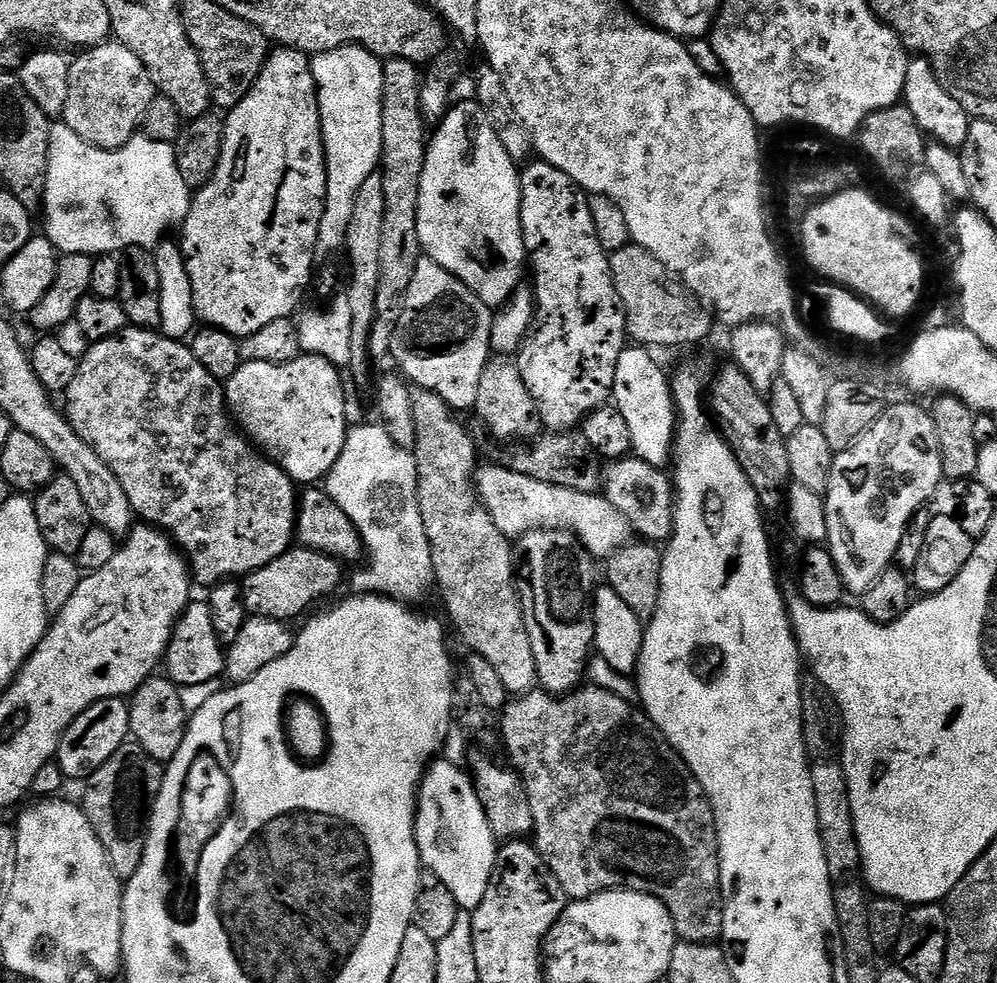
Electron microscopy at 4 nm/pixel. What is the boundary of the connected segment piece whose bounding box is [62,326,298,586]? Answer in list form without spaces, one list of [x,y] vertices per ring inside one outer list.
[[[129,326],[105,340],[97,340],[91,345],[92,348],[78,360],[78,367],[74,374],[74,382],[70,382],[66,393],[63,411],[78,438],[86,442],[97,452],[98,457],[106,464],[121,480],[122,488],[126,490],[126,496],[130,500],[135,515],[143,523],[160,529],[177,548],[180,549],[188,566],[191,579],[196,580],[203,586],[220,584],[223,580],[236,580],[248,576],[254,570],[274,562],[288,549],[293,547],[294,533],[296,530],[296,510],[298,507],[297,485],[284,473],[284,471],[272,463],[267,456],[261,454],[241,433],[237,425],[230,419],[230,413],[224,399],[224,384],[214,378],[194,358],[191,347],[179,340],[171,340],[161,335],[159,331],[150,328],[137,328]]]

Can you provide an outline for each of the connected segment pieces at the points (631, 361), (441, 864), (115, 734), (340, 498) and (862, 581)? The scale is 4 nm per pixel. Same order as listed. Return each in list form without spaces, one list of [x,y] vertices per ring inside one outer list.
[[[640,346],[625,347],[623,354],[618,358],[618,370],[614,370],[611,399],[622,418],[626,418],[632,452],[650,466],[663,469],[667,460],[669,463],[670,453],[674,448],[678,417],[676,405],[672,401],[669,373],[664,373],[656,365],[656,360],[651,354],[653,355],[651,351]]]
[[[443,758],[433,759],[428,765],[418,789],[416,798],[416,845],[420,851],[420,862],[425,869],[433,872],[435,879],[454,894],[456,904],[462,910],[471,910],[482,902],[486,895],[486,886],[490,882],[490,874],[496,865],[498,841],[492,833],[490,822],[482,810],[482,802],[478,802],[476,786],[472,777],[464,768],[459,768]]]
[[[115,696],[94,702],[90,710],[86,710],[62,734],[60,745],[54,757],[55,767],[60,767],[60,772],[68,780],[87,781],[89,776],[110,762],[114,754],[123,744],[130,740],[130,710],[127,699]]]
[[[373,424],[351,425],[347,440],[343,444],[342,454],[324,480],[324,489],[332,501],[338,502],[346,516],[355,524],[365,549],[370,558],[368,570],[351,573],[356,583],[353,584],[353,595],[379,595],[400,603],[415,604],[435,581],[433,556],[429,538],[423,525],[421,506],[417,496],[417,462],[415,455],[407,448],[396,446],[386,433],[384,426]]]
[[[896,404],[885,407],[884,413],[844,452],[835,453],[832,473],[824,505],[828,515],[828,538],[826,547],[844,579],[844,587],[849,593],[862,594],[874,586],[876,579],[896,559],[898,542],[912,521],[912,515],[925,507],[928,499],[942,484],[944,471],[938,450],[938,434],[934,434],[934,422],[927,411],[916,404]]]

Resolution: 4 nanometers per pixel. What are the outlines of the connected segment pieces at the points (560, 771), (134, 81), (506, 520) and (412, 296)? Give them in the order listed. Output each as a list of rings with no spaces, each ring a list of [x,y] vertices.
[[[581,686],[567,694],[533,690],[509,699],[499,720],[498,732],[504,735],[508,756],[512,759],[511,767],[520,773],[520,780],[524,784],[530,802],[530,814],[534,814],[536,849],[554,874],[554,878],[558,878],[569,901],[585,900],[599,892],[610,892],[617,888],[629,888],[631,892],[645,892],[657,896],[667,906],[670,918],[676,927],[677,937],[681,941],[690,944],[710,944],[723,937],[724,901],[720,890],[720,847],[716,833],[716,819],[708,796],[686,766],[684,759],[668,745],[667,738],[657,730],[655,724],[637,705],[618,698],[618,694],[610,694],[595,686]]]
[[[105,42],[81,52],[84,53],[68,65],[68,89],[62,122],[88,144],[99,148],[121,148],[141,131],[146,110],[152,99],[158,95],[154,82],[150,74],[146,74],[146,66],[142,66],[142,58],[138,58],[134,50],[130,50],[122,43]]]
[[[492,464],[485,468],[484,465],[477,467],[474,487],[480,503],[503,536],[519,538],[538,528],[562,528],[565,532],[574,533],[593,558],[612,556],[623,544],[633,539],[630,522],[626,522],[626,518],[618,514],[614,506],[610,506],[603,494],[566,490],[566,486],[538,482],[538,478],[533,476]]]
[[[421,255],[418,266],[414,266],[414,278],[410,278],[410,290],[406,290],[402,319],[398,321],[398,330],[394,330],[391,359],[396,359],[395,367],[415,387],[438,394],[438,398],[442,398],[453,410],[475,409],[478,382],[482,382],[482,374],[493,355],[493,315],[493,309],[487,308],[462,281],[454,278],[454,274],[438,266],[438,262],[429,256]]]

